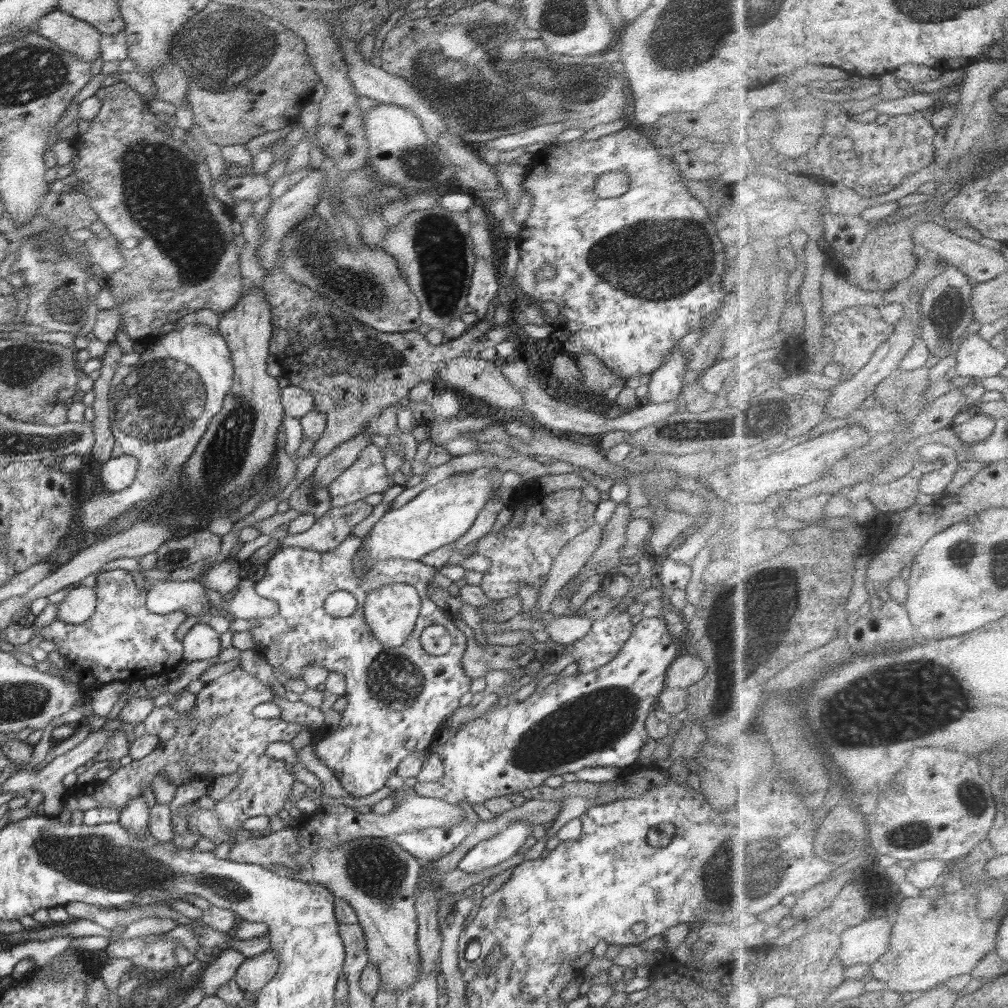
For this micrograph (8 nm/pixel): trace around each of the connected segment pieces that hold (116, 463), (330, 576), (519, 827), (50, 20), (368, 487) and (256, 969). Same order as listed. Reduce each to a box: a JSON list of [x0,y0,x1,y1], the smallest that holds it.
[[97,454,137,494],[248,534,471,798],[458,821,532,873],[34,9,101,63],[327,443,393,507],[234,949,278,995]]

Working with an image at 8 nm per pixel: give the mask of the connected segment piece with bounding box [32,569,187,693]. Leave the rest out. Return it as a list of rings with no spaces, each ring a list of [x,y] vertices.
[[[124,569],[102,570],[97,575],[96,610],[94,614],[82,624],[66,624],[57,618],[48,626],[40,627],[32,635],[38,640],[47,640],[56,643],[56,651],[64,662],[64,682],[72,682],[81,688],[82,692],[92,690],[100,684],[108,684],[110,681],[121,680],[143,681],[151,675],[170,673],[175,666],[183,660],[184,647],[182,641],[176,639],[176,630],[186,620],[187,615],[182,612],[174,612],[169,615],[151,613],[146,608],[146,596],[148,594],[147,583],[143,588],[138,588],[132,578],[132,573]]]

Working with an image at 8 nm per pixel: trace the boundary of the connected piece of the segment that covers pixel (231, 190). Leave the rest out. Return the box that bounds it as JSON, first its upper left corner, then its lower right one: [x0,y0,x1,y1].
[225,173,270,203]

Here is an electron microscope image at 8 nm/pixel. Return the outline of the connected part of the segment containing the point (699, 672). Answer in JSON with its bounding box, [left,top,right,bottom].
[665,653,707,688]

